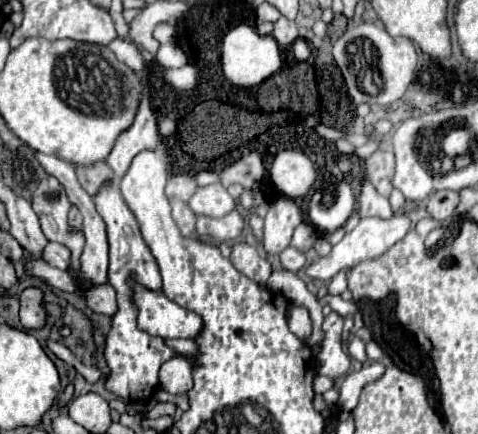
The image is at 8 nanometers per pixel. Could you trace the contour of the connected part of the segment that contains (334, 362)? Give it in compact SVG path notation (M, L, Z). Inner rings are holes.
M331 313L323 321L323 345L321 353L317 355L317 371L325 373L331 379L343 377L349 371L349 355L343 351L341 343L341 329L343 329L343 317Z

